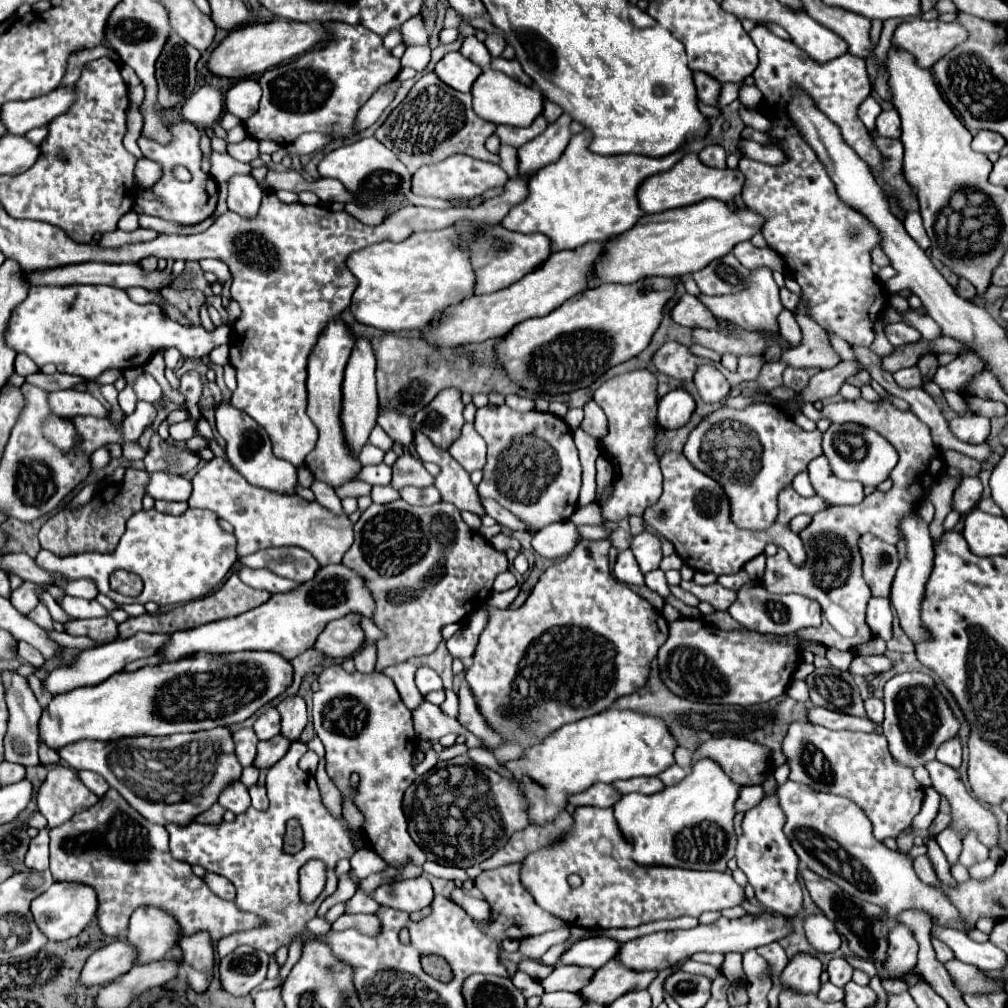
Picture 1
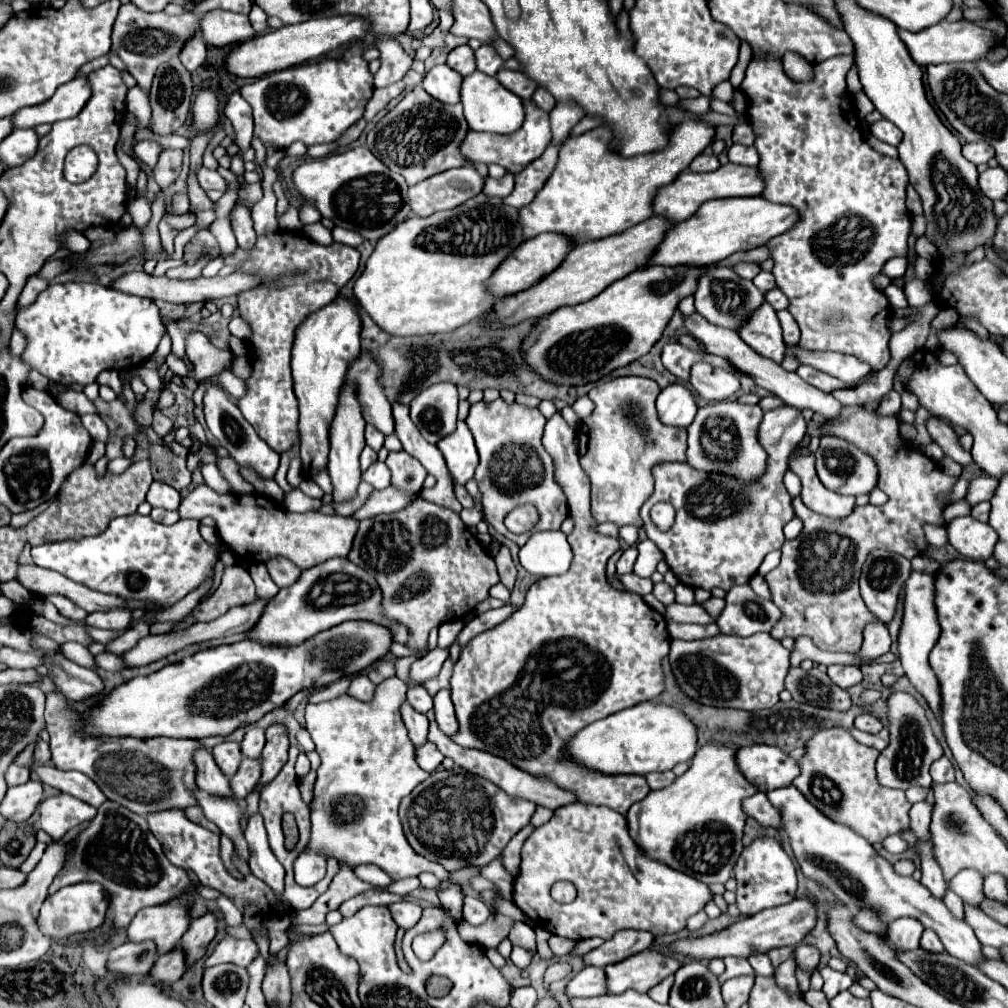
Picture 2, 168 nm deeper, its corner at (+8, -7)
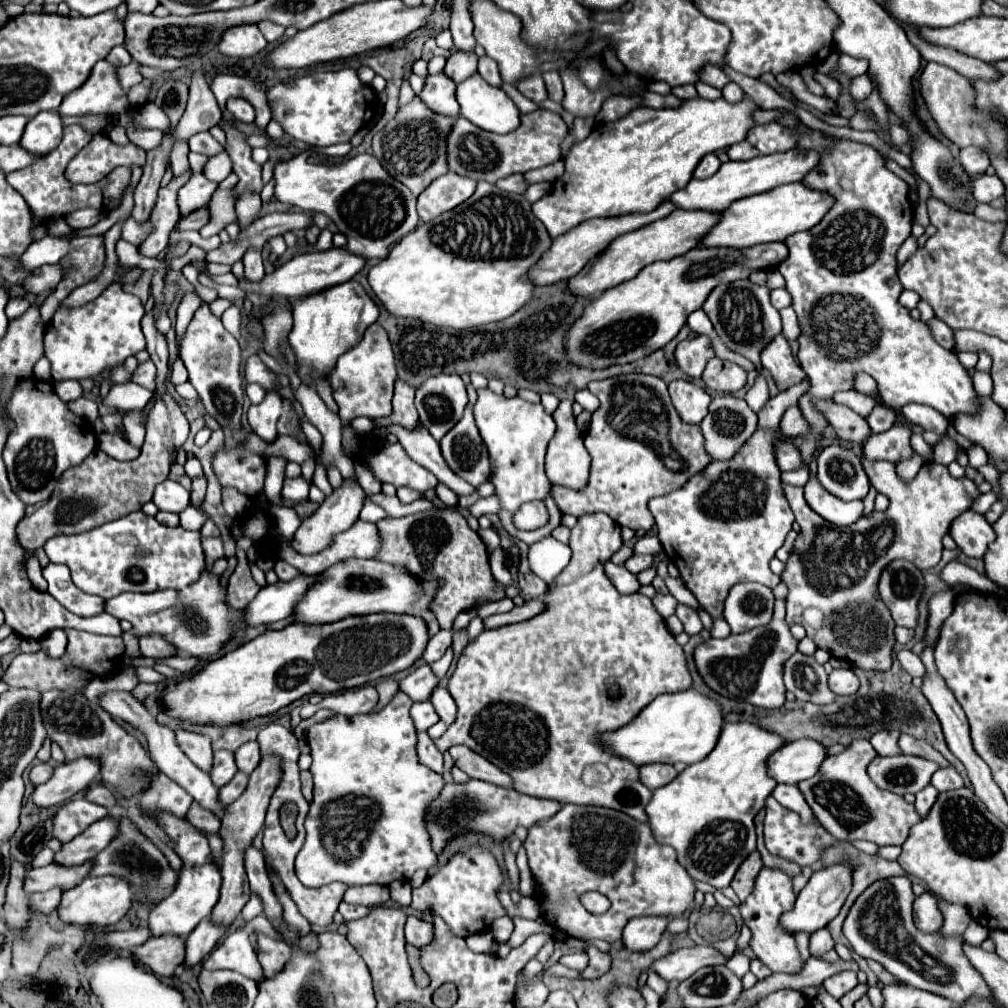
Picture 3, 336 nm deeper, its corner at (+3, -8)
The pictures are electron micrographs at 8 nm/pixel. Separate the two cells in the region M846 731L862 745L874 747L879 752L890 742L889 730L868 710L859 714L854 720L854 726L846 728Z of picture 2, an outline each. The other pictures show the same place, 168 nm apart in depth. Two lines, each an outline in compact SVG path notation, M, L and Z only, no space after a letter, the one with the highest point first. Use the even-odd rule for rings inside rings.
M865 710L854 720L854 727L858 731L864 731L864 733L876 734L883 729L883 723L881 723L878 717Z
M852 726L850 728L846 728L846 731L853 736L853 739L858 740L862 745L867 745L868 747L874 747L879 752L882 749L887 747L890 742L890 734L889 730L883 726L883 729L876 734L864 733L864 731L858 731L856 727Z

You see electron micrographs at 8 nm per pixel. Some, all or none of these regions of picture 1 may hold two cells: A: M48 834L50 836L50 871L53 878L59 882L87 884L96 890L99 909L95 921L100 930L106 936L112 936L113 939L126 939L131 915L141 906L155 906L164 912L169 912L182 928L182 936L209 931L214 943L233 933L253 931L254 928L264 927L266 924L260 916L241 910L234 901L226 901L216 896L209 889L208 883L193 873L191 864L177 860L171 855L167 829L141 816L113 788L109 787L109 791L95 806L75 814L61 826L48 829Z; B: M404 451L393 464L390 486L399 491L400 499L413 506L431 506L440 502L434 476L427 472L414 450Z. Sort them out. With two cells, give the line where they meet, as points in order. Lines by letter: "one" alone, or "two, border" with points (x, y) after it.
A: one
B: two, border (434, 485), (424, 487), (406, 486), (400, 491)

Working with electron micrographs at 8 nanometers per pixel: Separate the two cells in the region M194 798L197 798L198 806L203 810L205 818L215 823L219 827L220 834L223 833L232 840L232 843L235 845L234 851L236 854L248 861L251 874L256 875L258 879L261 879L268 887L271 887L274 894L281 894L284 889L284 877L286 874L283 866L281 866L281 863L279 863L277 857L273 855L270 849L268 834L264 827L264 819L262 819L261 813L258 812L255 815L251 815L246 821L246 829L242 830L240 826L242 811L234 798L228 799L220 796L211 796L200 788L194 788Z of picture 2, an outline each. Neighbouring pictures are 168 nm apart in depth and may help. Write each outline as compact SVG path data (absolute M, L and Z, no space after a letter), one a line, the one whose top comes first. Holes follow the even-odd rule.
M194 788L194 798L197 798L198 806L209 819L219 827L220 834L227 835L235 845L234 851L242 859L248 860L249 851L244 839L244 830L241 829L241 808L234 798L222 798L208 795L208 792L200 788Z
M261 813L251 815L246 821L244 839L247 842L248 864L251 874L273 889L274 894L281 894L284 889L285 871L277 857L273 855L268 843L267 830Z

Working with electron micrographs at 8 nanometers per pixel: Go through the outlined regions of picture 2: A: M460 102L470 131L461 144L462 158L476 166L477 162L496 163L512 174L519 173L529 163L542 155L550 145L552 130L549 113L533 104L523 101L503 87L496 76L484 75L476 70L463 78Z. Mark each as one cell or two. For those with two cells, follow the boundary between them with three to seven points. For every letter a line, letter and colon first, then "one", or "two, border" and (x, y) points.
A: two, border (524, 101), (523, 122), (518, 129), (504, 134), (470, 130)

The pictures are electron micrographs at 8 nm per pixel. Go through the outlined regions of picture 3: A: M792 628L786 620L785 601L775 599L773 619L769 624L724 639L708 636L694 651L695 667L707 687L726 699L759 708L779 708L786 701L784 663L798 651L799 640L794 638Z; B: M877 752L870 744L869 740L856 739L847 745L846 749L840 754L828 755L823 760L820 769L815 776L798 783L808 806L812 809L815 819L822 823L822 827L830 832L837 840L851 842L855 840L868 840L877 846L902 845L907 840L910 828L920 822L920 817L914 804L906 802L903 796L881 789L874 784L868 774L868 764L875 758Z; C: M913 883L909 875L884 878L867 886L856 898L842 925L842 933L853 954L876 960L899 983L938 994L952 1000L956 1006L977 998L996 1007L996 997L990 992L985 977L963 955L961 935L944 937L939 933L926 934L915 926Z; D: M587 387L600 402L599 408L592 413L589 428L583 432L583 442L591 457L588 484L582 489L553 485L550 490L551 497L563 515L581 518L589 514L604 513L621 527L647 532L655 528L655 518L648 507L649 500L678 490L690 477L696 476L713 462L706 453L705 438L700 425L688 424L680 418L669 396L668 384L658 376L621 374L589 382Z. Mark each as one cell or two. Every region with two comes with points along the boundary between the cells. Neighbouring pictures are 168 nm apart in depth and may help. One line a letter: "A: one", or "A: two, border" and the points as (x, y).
A: one
B: one
C: one
D: one

